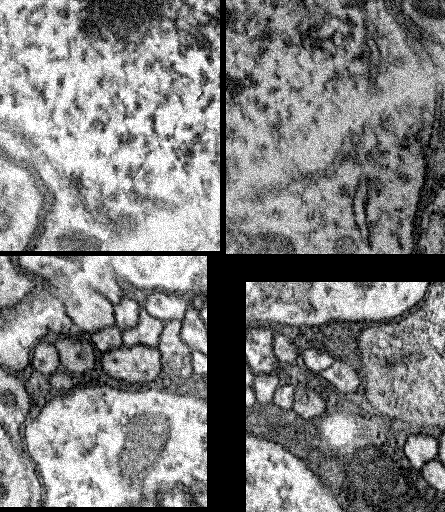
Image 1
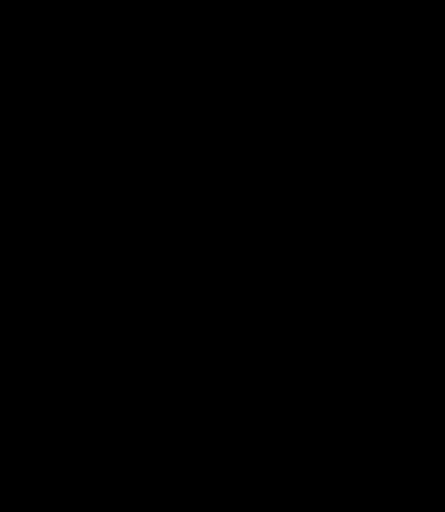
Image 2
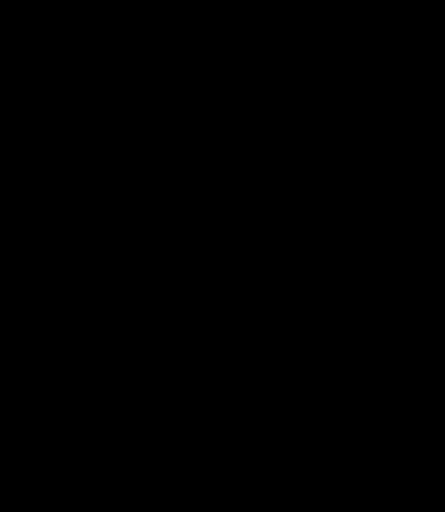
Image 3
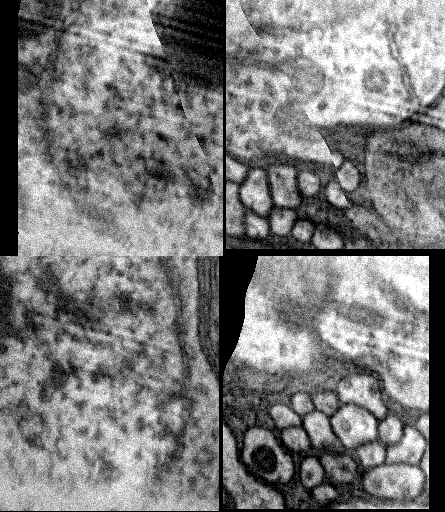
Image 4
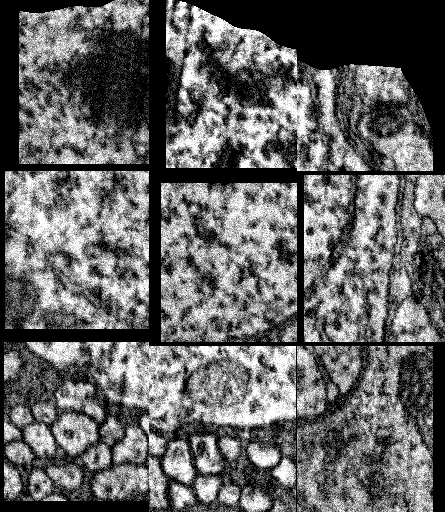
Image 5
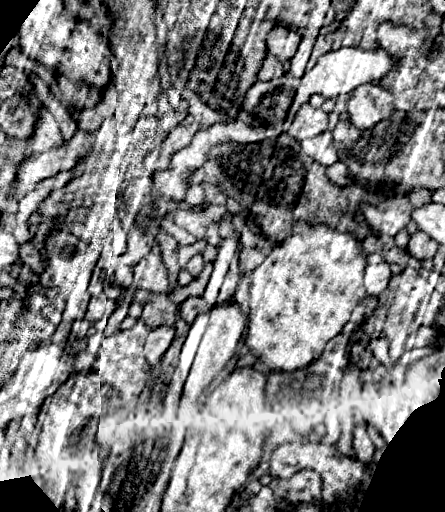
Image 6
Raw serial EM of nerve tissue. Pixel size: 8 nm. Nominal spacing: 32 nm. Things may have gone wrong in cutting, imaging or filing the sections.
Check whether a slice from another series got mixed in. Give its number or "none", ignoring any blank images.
6

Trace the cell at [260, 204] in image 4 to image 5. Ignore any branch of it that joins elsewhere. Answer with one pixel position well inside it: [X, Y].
[178, 464]

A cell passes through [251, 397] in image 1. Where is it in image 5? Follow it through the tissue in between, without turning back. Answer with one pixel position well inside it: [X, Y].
[181, 497]

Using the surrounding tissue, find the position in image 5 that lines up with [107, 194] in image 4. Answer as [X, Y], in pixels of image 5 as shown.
[14, 206]

